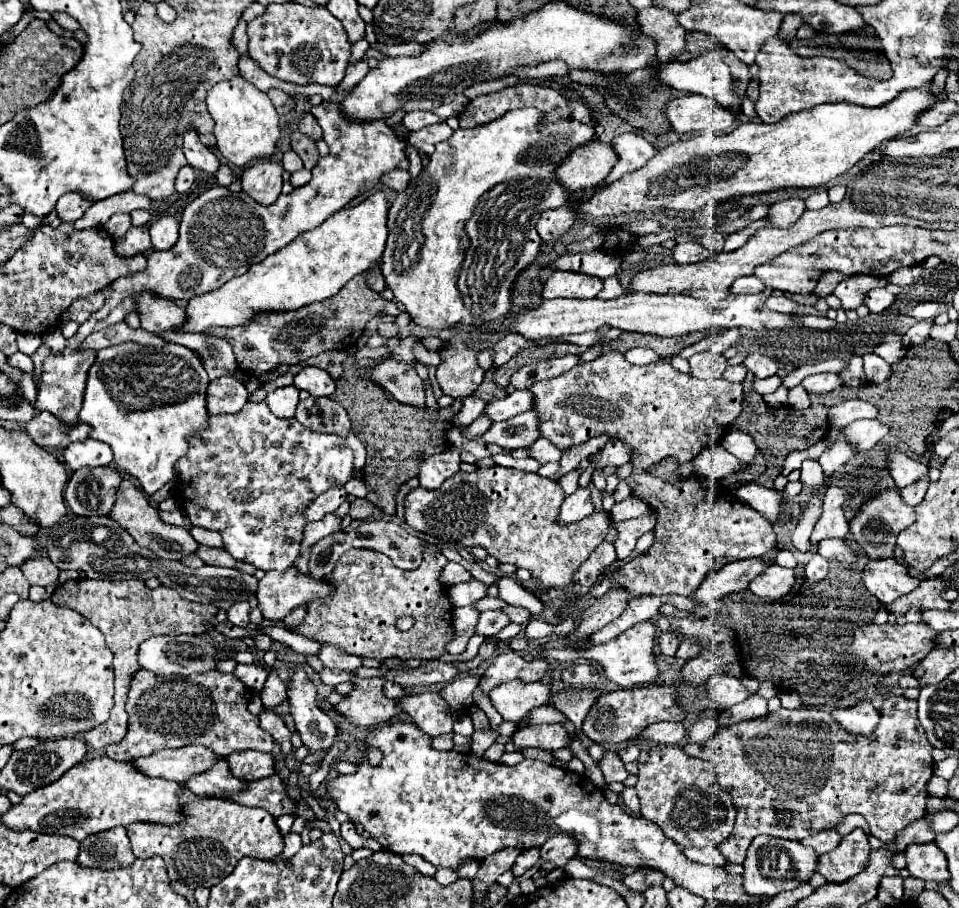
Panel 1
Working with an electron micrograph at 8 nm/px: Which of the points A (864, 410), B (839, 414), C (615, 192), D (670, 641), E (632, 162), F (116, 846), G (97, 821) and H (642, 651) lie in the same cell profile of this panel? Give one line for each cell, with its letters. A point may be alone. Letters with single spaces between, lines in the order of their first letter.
A B
C
D
E
F
G
H

